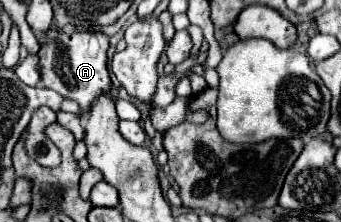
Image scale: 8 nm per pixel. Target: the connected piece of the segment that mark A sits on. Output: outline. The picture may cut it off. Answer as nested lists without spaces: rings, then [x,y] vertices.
[[[56,27],[46,31],[46,43],[40,47],[40,65],[42,65],[42,85],[46,89],[54,89],[60,95],[78,101],[84,115],[88,115],[92,101],[110,89],[110,73],[108,73],[108,57],[106,51],[110,47],[110,37],[104,33],[76,31],[64,33]]]

